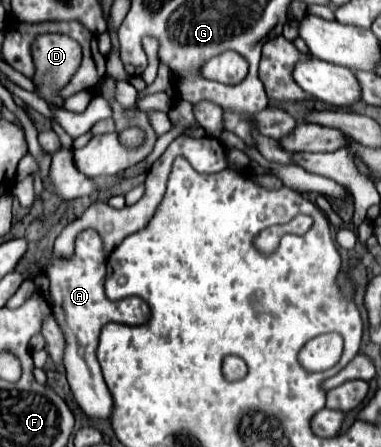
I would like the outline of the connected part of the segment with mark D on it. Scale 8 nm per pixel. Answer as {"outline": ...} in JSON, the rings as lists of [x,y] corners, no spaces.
{"outline":[[[41,35],[31,47],[35,61],[33,83],[39,87],[39,95],[45,101],[53,101],[63,107],[63,99],[57,91],[73,77],[81,63],[81,47],[67,35]]]}

